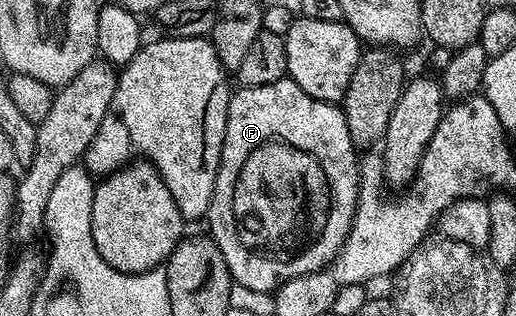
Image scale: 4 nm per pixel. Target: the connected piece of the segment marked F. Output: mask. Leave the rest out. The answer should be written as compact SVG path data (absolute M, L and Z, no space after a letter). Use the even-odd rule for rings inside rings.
M290 79L283 81L275 81L274 83L266 83L265 85L250 85L247 87L240 87L229 96L228 102L228 114L226 115L226 131L224 132L224 142L222 143L222 155L220 156L220 166L218 167L218 175L216 176L216 182L214 183L214 195L212 196L212 202L208 208L208 215L206 218L206 224L208 224L207 232L216 241L216 246L222 251L222 259L226 259L226 267L230 271L233 282L237 286L240 285L244 289L249 289L252 293L268 293L280 288L290 279L295 277L301 277L307 273L316 273L319 269L329 268L333 264L332 260L337 256L341 256L344 248L344 240L348 238L349 231L352 230L352 220L356 217L356 203L360 195L360 171L358 168L358 149L357 146L352 144L352 136L348 130L348 120L344 117L343 108L337 107L331 101L319 101L314 99L310 95L306 95L306 91L302 91L302 87L298 87L298 83L294 83Z

